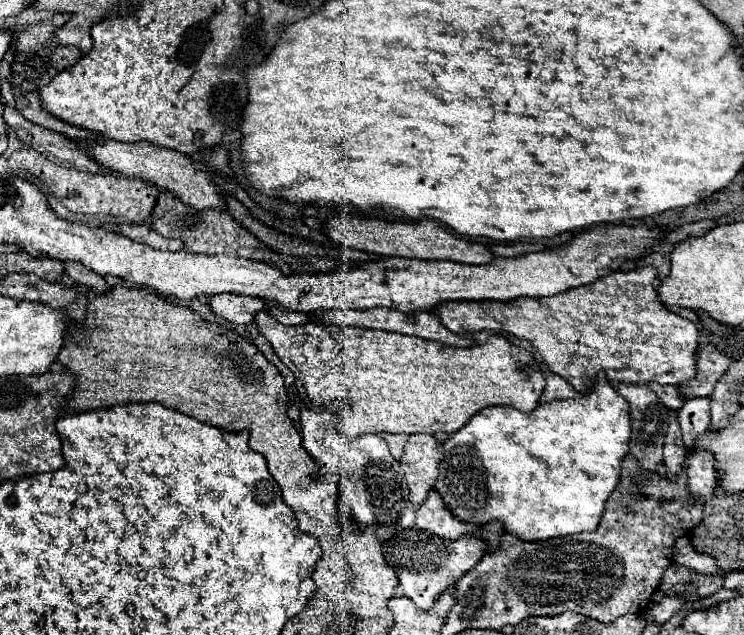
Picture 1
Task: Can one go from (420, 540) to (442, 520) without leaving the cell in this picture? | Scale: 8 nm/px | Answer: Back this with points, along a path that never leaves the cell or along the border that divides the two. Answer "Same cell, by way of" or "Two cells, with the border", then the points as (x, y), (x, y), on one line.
Two cells, with the border (415, 528), (423, 529), (431, 534), (451, 540), (456, 540), (464, 535), (476, 535)

